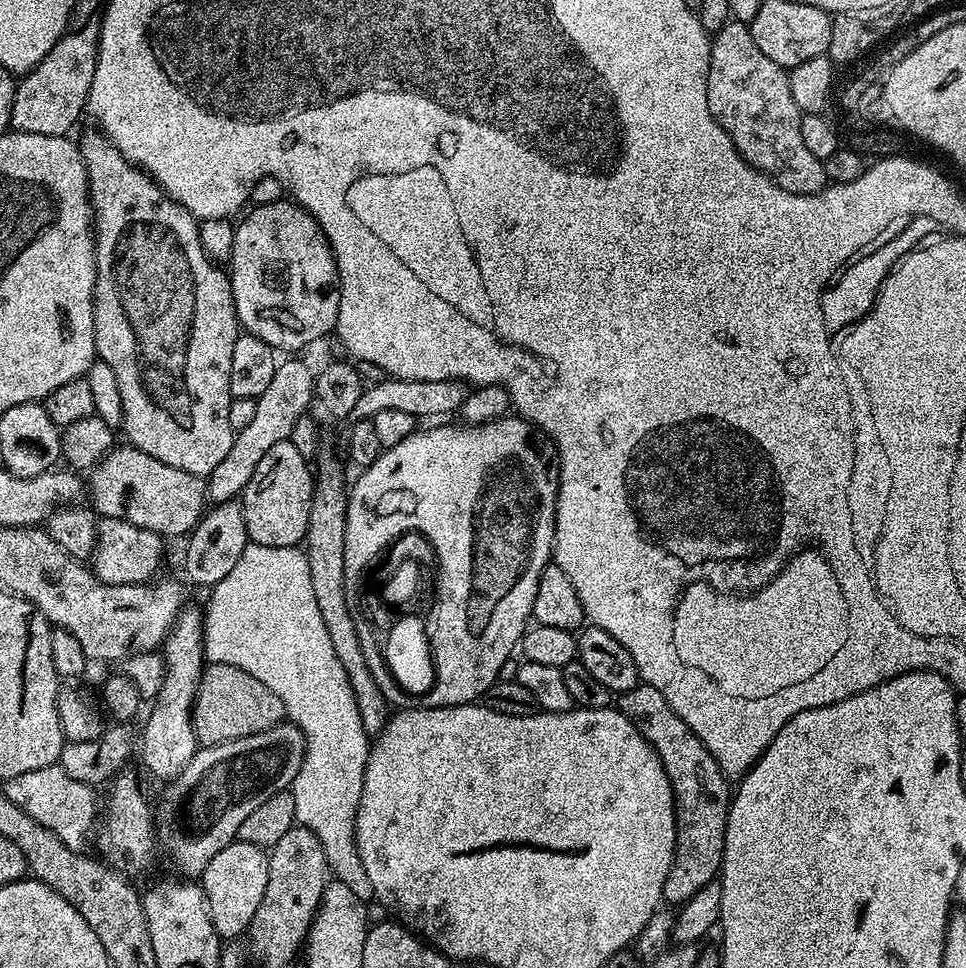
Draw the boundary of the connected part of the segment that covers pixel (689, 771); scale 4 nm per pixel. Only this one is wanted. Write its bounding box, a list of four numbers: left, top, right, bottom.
[618,682,730,906]

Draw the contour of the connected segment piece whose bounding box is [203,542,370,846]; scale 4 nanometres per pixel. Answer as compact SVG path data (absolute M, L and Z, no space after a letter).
M248 543L246 550L242 550L242 558L222 578L222 582L211 585L212 597L208 600L208 608L204 613L204 659L208 664L225 664L226 666L238 666L238 670L246 670L246 674L254 674L258 682L266 682L278 698L282 698L284 711L291 723L298 725L304 731L304 761L298 770L298 774L292 780L291 794L294 798L294 814L296 824L301 828L310 830L325 846L332 844L356 843L356 811L362 798L362 782L364 781L364 767L368 761L368 750L370 737L362 726L362 714L358 714L358 702L354 690L350 686L350 678L346 678L346 670L342 670L342 662L334 654L334 646L330 646L330 634L326 634L326 622L322 622L322 613L318 610L318 602L314 602L314 590L310 587L310 566L308 565L308 554L303 547L275 548L274 546L262 546L261 544Z

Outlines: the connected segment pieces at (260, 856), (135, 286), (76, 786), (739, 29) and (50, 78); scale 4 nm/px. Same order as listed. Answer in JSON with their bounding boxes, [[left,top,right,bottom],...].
[[202,838,268,942],[78,130,242,478],[2,763,98,850],[706,22,829,196],[11,32,97,136]]

